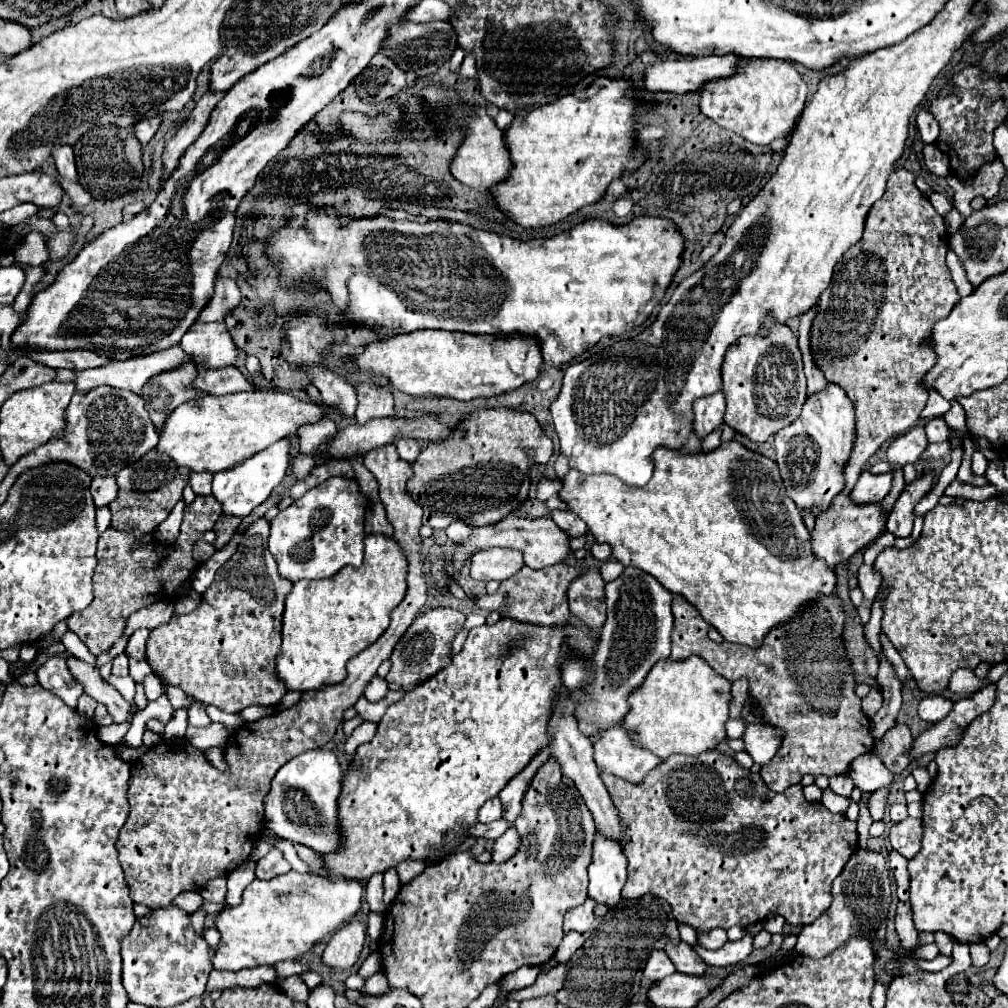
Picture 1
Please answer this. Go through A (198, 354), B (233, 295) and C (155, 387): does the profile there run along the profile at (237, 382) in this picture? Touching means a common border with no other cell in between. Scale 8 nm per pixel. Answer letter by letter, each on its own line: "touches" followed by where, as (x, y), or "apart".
A: touches (218, 369)
B: apart
C: touches (195, 380)

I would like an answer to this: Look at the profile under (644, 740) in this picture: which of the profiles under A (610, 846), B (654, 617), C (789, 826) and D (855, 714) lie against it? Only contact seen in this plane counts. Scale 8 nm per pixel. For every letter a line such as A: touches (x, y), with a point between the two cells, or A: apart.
A: apart
B: touches (639, 684)
C: touches (688, 755)
D: touches (706, 662)

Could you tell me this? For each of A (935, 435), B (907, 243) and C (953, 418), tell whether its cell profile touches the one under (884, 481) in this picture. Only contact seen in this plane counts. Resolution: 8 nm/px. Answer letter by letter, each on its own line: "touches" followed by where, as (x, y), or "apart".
A: apart
B: touches (855, 484)
C: apart

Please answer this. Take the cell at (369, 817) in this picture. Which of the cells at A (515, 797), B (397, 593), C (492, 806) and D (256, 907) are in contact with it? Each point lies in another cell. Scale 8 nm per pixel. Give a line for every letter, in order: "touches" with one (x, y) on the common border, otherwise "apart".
A: touches (522, 769)
B: apart
C: touches (482, 805)
D: touches (346, 879)

